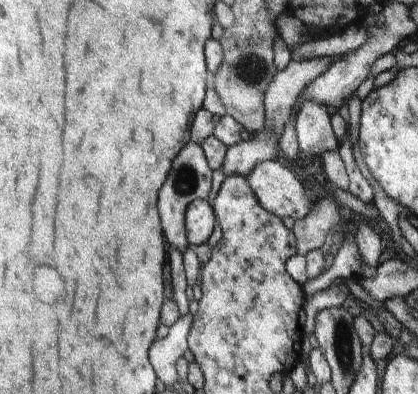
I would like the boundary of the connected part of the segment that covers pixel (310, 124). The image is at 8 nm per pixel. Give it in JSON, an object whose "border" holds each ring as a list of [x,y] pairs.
{"border":[[[304,101],[295,117],[295,131],[303,158],[311,161],[326,151],[339,149],[331,126],[331,117],[324,105]]]}

